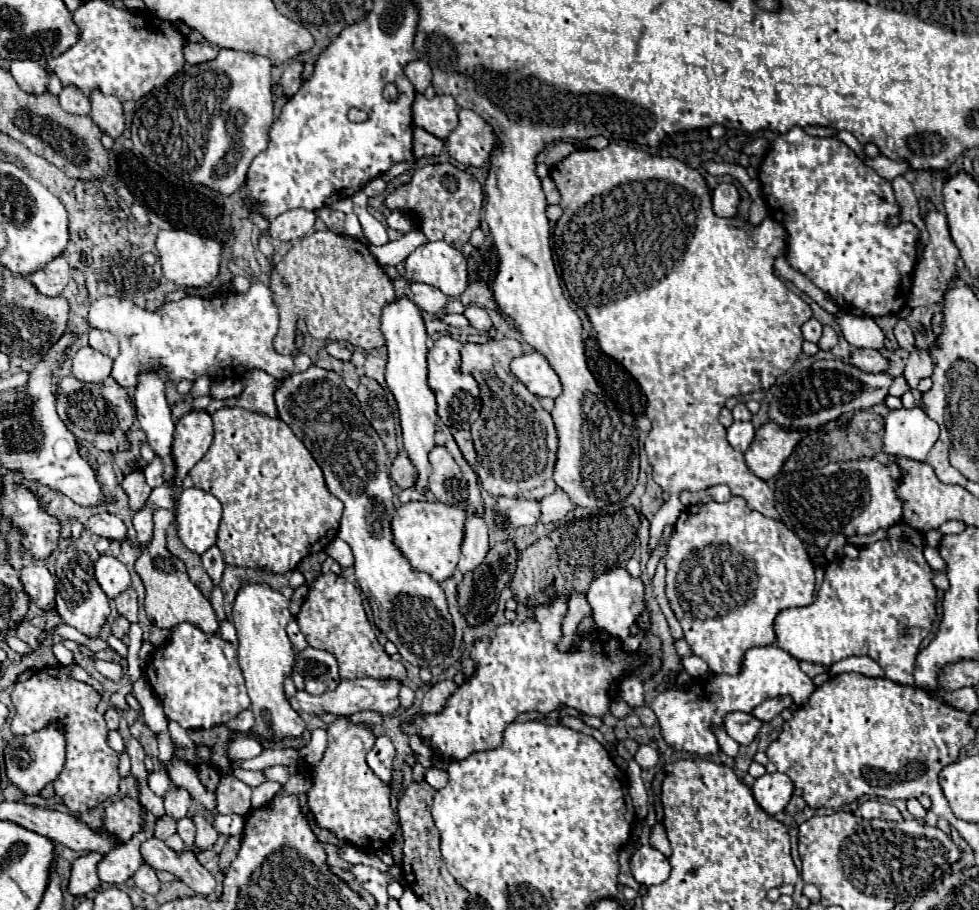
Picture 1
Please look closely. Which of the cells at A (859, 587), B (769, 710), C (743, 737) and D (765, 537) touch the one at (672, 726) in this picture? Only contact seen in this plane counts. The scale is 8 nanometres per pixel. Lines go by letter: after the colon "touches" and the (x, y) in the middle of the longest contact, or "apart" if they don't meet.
A: touches (786, 651)
B: touches (773, 698)
C: touches (734, 711)
D: touches (743, 660)

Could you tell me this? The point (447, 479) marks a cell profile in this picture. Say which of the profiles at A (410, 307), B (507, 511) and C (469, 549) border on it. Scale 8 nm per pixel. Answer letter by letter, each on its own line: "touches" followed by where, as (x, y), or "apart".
A: touches (430, 469)
B: apart
C: touches (461, 469)

